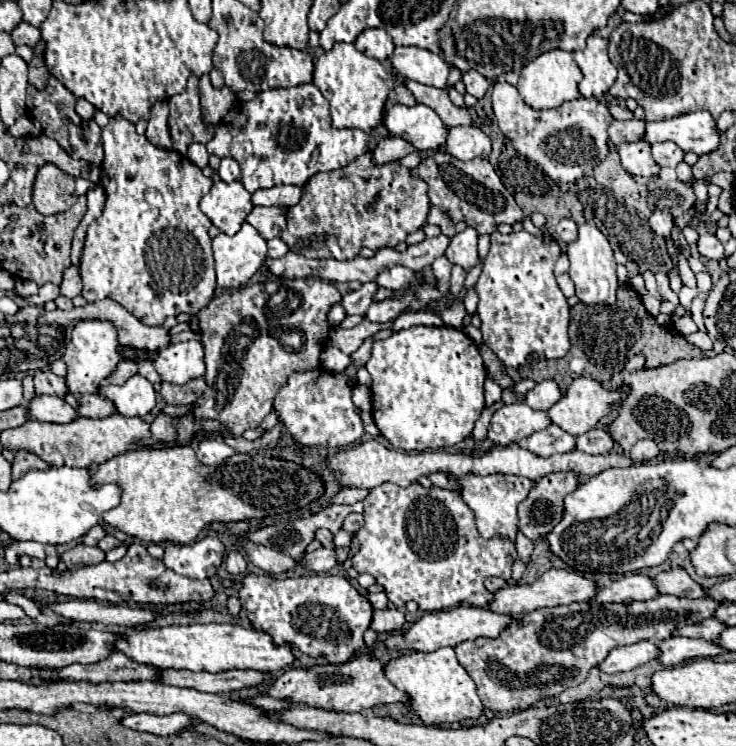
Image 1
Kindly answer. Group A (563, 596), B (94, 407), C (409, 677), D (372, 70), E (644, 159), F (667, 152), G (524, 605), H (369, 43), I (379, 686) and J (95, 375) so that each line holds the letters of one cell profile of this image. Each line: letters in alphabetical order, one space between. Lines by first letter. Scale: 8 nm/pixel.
A G
B
C
D
E
F
H
I
J

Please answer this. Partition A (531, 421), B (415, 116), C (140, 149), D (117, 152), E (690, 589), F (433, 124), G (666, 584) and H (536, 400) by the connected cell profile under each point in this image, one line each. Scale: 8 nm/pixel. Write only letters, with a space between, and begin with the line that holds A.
A
B F
C D
E G
H

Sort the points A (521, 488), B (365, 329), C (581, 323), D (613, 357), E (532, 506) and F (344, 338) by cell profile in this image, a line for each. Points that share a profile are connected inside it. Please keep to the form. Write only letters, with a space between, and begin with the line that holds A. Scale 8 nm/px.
A
B F
C D
E

